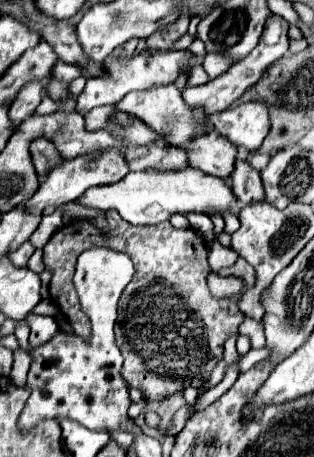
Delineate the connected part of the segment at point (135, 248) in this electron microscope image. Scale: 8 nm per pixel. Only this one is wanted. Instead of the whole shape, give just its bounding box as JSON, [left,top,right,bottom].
[43,210,243,400]

